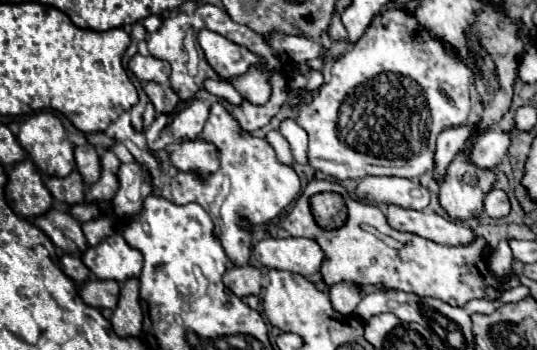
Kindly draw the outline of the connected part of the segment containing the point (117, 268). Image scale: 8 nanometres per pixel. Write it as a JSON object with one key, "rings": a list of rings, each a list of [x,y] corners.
{"rings":[[[113,234],[91,246],[81,260],[89,266],[91,274],[99,280],[115,280],[123,284],[129,278],[141,274],[143,256],[137,248],[131,248],[121,234]]]}

